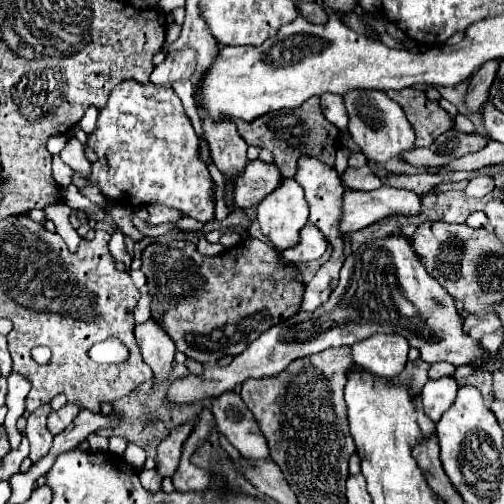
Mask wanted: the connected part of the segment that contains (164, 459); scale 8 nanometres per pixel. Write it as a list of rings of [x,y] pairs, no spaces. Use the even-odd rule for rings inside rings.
[[[187,422],[183,426],[177,426],[171,436],[167,440],[161,442],[161,446],[157,448],[157,470],[163,478],[171,478],[175,472],[177,472],[177,466],[179,466],[179,458],[181,458],[181,448],[183,448],[183,442],[187,440],[187,436],[191,434],[193,430],[193,422]]]

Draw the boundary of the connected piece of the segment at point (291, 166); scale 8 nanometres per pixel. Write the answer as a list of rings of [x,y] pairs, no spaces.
[[[309,98],[303,102],[303,106],[295,110],[281,110],[263,118],[255,118],[255,122],[235,122],[241,138],[247,144],[267,148],[273,152],[273,162],[279,168],[283,176],[293,176],[297,168],[297,158],[299,154],[311,154],[325,164],[333,166],[335,162],[335,152],[339,148],[339,130],[323,118],[323,112],[319,110],[319,98]]]

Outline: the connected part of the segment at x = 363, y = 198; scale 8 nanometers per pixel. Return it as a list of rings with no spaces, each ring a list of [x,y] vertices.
[[[381,186],[371,192],[347,188],[343,194],[343,222],[339,232],[361,230],[391,214],[417,214],[419,196],[411,190]]]

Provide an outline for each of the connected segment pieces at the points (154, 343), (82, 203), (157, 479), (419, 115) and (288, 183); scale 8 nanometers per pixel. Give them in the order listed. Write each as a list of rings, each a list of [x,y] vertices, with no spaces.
[[[147,320],[145,324],[137,324],[135,326],[135,338],[137,338],[137,344],[141,348],[143,360],[153,370],[155,384],[165,382],[171,374],[173,356],[177,352],[171,338],[153,320]]]
[[[67,186],[67,188],[65,188],[63,200],[65,200],[65,204],[67,204],[69,208],[81,208],[81,210],[87,210],[89,214],[95,214],[95,212],[105,210],[103,206],[99,206],[99,204],[91,202],[87,196],[83,196],[81,190],[77,190],[75,186]]]
[[[141,470],[139,472],[139,478],[141,478],[141,484],[145,490],[149,492],[159,492],[161,490],[161,476],[157,474],[157,470]]]
[[[407,88],[403,92],[389,92],[389,98],[403,106],[407,120],[415,130],[415,146],[429,146],[439,134],[453,128],[451,116],[437,104],[425,98],[425,92],[419,88]]]
[[[281,178],[273,194],[265,196],[257,206],[257,220],[269,242],[287,250],[299,242],[299,230],[309,218],[309,206],[303,188],[293,178]]]

